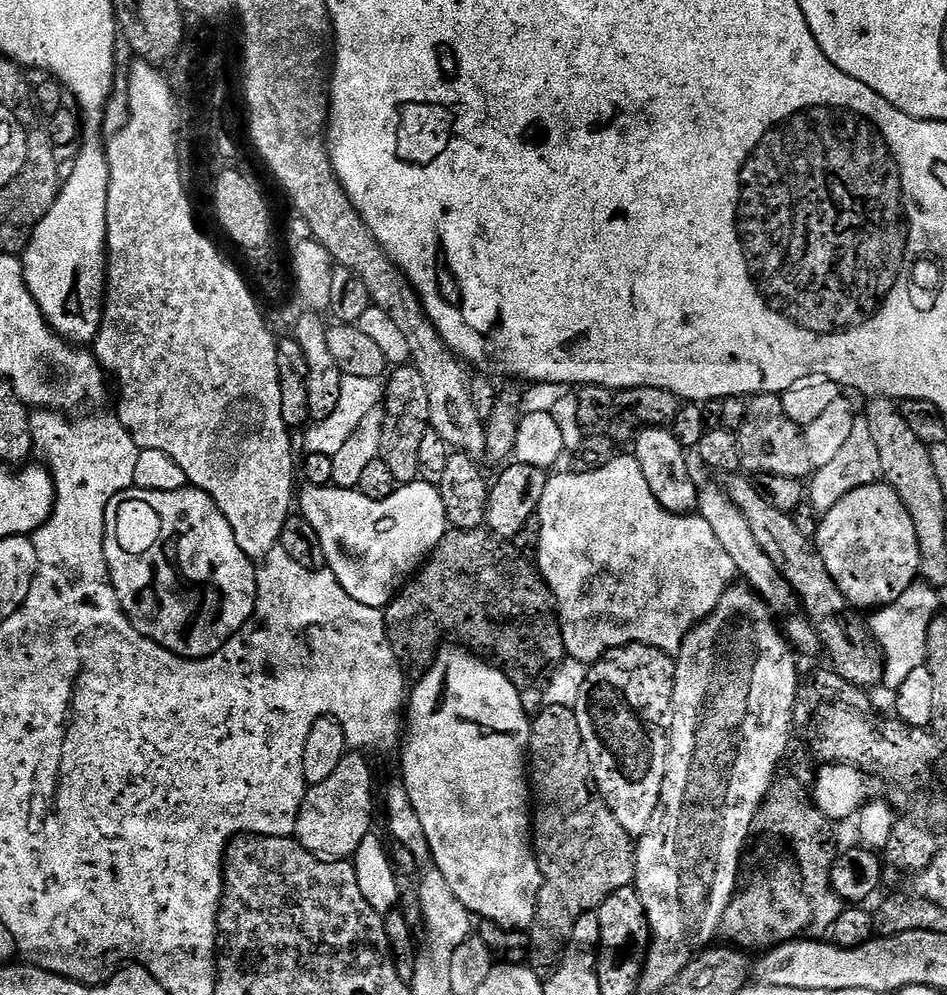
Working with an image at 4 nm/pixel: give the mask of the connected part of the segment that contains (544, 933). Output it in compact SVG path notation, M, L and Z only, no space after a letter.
M550 705L531 721L532 733L528 743L530 757L530 792L534 797L532 838L536 849L536 861L540 867L540 893L536 899L536 917L530 929L530 967L537 976L552 975L564 959L564 950L572 940L578 918L587 912L600 909L602 902L623 888L633 887L636 879L637 841L622 830L618 818L606 806L603 796L596 790L592 779L590 758L578 730L575 711L564 705Z

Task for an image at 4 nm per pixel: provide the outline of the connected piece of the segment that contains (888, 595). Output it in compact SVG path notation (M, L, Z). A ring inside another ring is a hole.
M886 482L850 490L834 510L819 517L820 529L814 532L816 548L830 570L830 578L857 610L875 610L892 604L920 576L920 543L910 510Z

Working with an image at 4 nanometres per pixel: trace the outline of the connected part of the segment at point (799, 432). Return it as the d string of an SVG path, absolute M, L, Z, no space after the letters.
M761 394L759 396L753 396L748 400L748 417L744 425L739 428L738 435L740 437L740 449L744 457L742 458L742 469L745 473L755 474L761 476L762 474L778 474L782 478L794 478L795 480L804 480L805 478L811 477L814 469L810 462L810 450L806 446L806 438L804 437L804 429L800 428L794 422L790 422L790 418L786 418L786 410L782 410L782 402L780 396L776 394Z

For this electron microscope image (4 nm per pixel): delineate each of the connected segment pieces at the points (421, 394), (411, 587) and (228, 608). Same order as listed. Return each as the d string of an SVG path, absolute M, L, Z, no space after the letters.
M415 366L397 367L387 377L386 399L383 401L382 407L384 409L384 425L382 426L380 460L386 462L386 466L394 473L397 485L419 481L418 453L420 443L422 437L430 430L428 423L430 394L426 390L426 381Z
M452 528L446 532L423 567L383 609L386 634L401 668L415 674L427 672L445 643L444 632L453 632L461 645L475 650L483 659L505 672L518 689L527 690L540 683L543 685L549 679L566 657L560 613L556 611L556 599L539 567L533 561L531 564L516 546L513 541L493 536L484 528Z
M138 487L122 490L106 506L104 549L108 573L126 618L146 638L186 660L214 655L254 614L257 565L238 546L230 522L214 498L201 488L159 492Z

